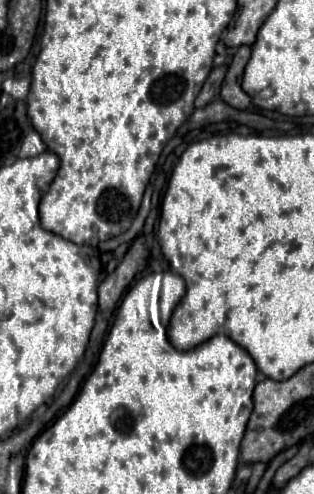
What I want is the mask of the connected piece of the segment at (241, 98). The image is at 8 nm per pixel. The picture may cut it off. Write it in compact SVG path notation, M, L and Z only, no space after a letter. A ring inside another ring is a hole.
M242 45L242 47L238 47L238 51L236 51L236 55L232 57L232 63L230 63L230 67L228 67L228 73L226 73L226 79L224 79L224 83L222 83L222 91L220 91L220 97L228 103L228 105L232 105L232 107L236 107L236 109L246 109L246 107L250 107L250 97L242 91L242 87L240 87L240 79L242 79L242 71L244 71L244 67L246 67L246 63L248 63L248 59L250 59L250 45Z

